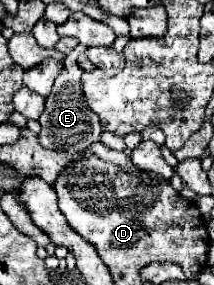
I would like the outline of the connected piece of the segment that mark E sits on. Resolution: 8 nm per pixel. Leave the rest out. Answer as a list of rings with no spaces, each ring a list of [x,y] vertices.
[[[78,44],[64,59],[64,67],[60,71],[60,75],[54,81],[52,93],[46,97],[46,109],[40,115],[40,143],[48,149],[62,149],[62,145],[66,143],[66,151],[70,153],[80,153],[90,149],[92,143],[100,141],[102,135],[102,123],[98,119],[98,115],[94,115],[94,111],[90,111],[90,107],[86,107],[86,97],[82,95],[82,69],[78,67],[77,59],[81,52],[85,52],[86,46]]]

